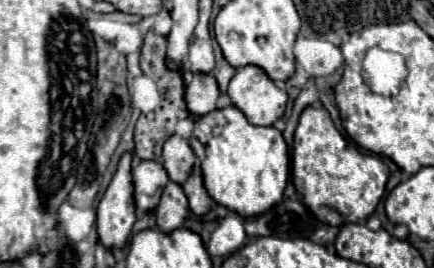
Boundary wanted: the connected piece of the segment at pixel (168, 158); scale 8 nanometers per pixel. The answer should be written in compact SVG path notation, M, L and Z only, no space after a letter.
M171 136L163 146L161 162L169 174L169 180L175 180L175 184L183 184L191 174L191 168L195 164L195 154L181 136Z

